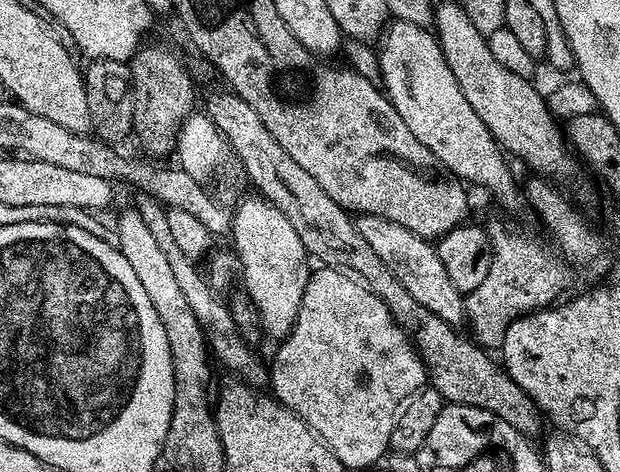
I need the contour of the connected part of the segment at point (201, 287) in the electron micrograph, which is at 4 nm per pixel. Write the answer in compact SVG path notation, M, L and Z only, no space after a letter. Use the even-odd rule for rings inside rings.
M139 190L134 193L135 212L142 215L143 222L150 229L150 235L154 236L154 243L161 248L166 255L166 261L170 264L170 269L174 274L174 279L178 282L178 287L182 293L186 295L186 303L194 312L195 318L198 319L200 329L205 333L208 340L209 348L213 356L232 372L236 373L241 382L250 385L255 389L263 388L270 379L270 373L267 366L262 365L261 361L256 357L256 351L241 339L241 335L236 331L234 321L232 319L229 306L216 299L211 284L204 278L202 279L199 271L193 266L193 258L186 255L182 247L175 242L174 235L171 234L170 223L168 219L167 208L160 203L152 193ZM264 384L264 386L262 386Z

